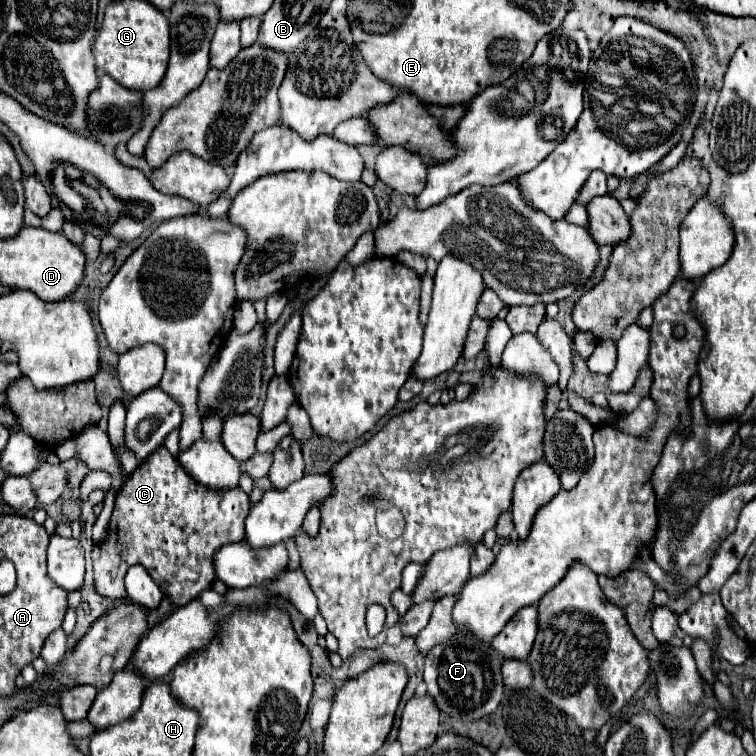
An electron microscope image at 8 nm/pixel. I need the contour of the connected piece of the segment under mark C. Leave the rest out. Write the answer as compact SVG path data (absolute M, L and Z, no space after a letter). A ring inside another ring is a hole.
M159 446L137 470L125 480L123 488L117 494L111 530L107 542L101 548L93 548L93 570L95 570L95 588L99 594L109 598L125 598L123 576L129 566L143 564L147 572L155 578L157 584L169 582L167 594L179 594L179 606L185 606L199 592L211 588L215 580L213 554L227 542L243 540L243 520L249 512L249 496L241 488L215 490L195 482L179 464L165 446Z

